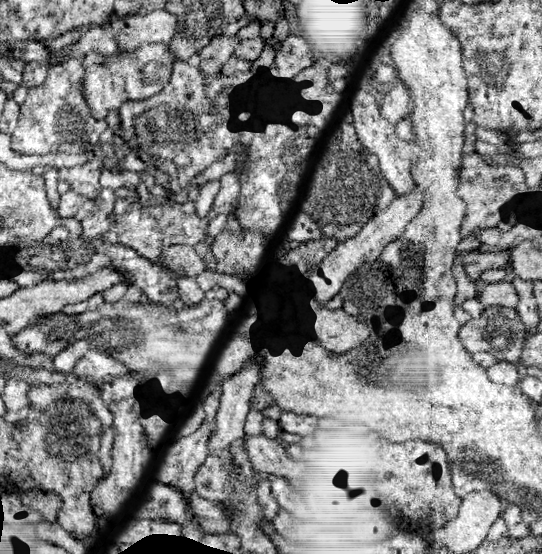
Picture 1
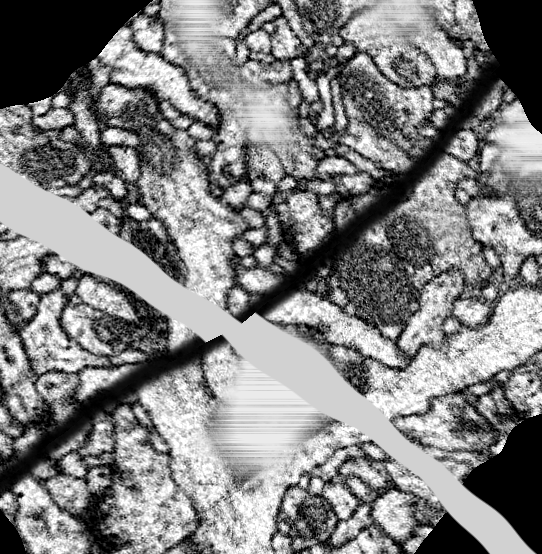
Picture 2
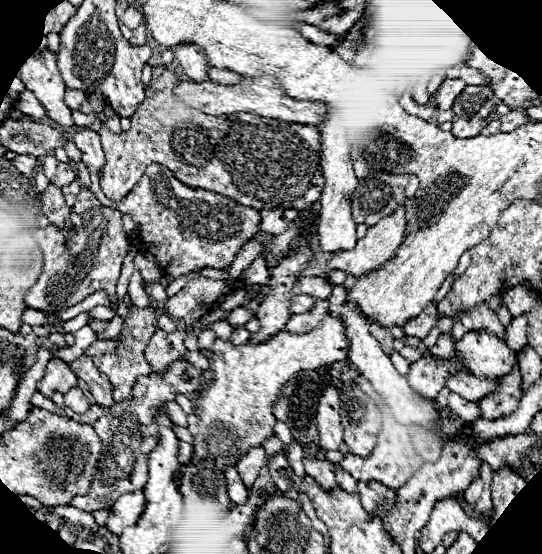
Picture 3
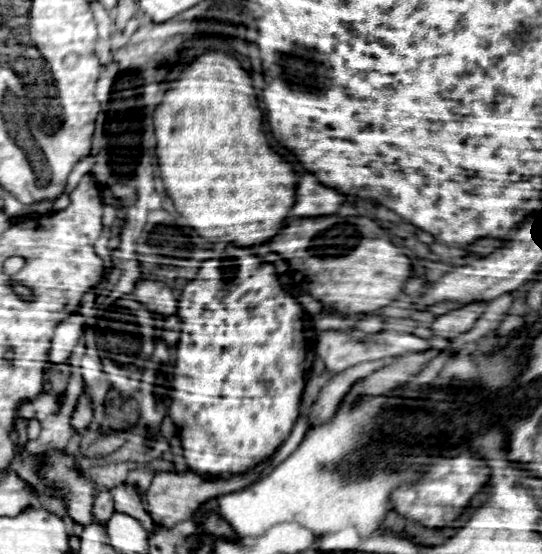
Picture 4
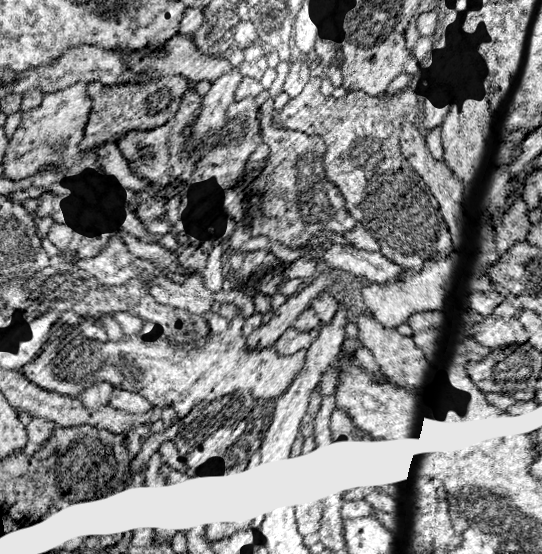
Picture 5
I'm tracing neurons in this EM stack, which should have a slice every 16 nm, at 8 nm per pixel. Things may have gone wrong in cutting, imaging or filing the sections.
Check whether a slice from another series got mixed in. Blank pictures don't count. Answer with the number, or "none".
4

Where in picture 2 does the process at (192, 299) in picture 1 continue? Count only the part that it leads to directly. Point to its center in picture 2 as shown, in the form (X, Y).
(236, 196)

